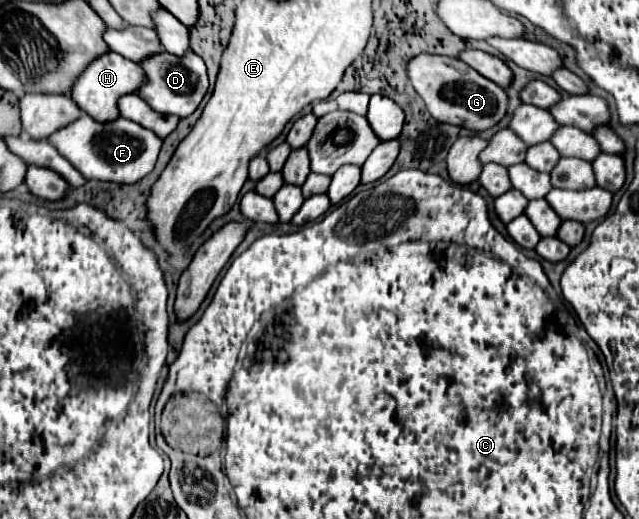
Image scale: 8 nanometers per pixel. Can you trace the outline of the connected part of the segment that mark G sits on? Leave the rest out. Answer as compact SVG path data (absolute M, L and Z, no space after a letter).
M421 53L407 63L407 77L415 87L417 95L425 101L431 117L441 123L467 127L471 131L483 131L499 123L501 117L505 115L507 109L505 91L455 57Z

